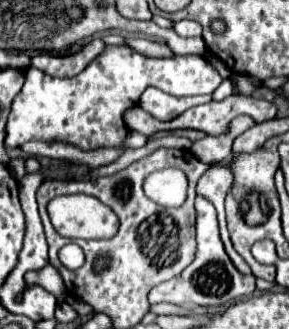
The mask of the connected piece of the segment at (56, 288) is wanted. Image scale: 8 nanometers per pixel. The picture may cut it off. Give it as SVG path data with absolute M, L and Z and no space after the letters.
M44 266L41 270L29 271L25 274L25 281L28 286L38 285L52 293L58 301L64 300L65 285L62 276L54 266Z

